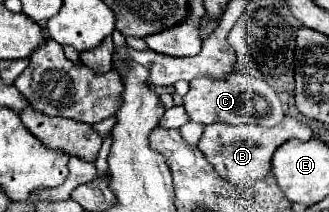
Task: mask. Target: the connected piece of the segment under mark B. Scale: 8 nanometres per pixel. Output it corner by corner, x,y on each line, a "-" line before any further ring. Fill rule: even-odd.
284,116
284,120
272,128
262,128
262,126
254,126
254,124
242,124
242,126
210,124
204,128
204,134
200,138
200,150
214,164
218,174
222,174
232,184
248,188
270,172
270,160
272,160
274,150
290,138
310,140
312,128
306,126
304,122
296,120
294,116

